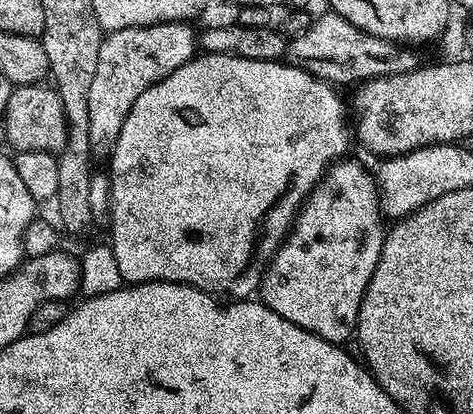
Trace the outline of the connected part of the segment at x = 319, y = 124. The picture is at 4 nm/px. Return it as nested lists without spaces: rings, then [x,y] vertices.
[[[213,53],[195,54],[194,58],[180,65],[180,69],[168,73],[164,81],[156,81],[156,85],[144,89],[124,119],[120,137],[108,155],[111,183],[108,243],[114,249],[123,284],[186,283],[190,287],[209,291],[215,297],[230,295],[226,297],[234,301],[249,300],[253,296],[250,294],[253,291],[255,294],[261,288],[262,276],[266,274],[270,260],[278,252],[282,240],[289,235],[290,228],[298,218],[298,211],[310,196],[310,190],[320,182],[331,164],[347,154],[348,119],[342,116],[342,99],[334,91],[337,90],[323,79],[286,61],[256,61],[239,55]]]

